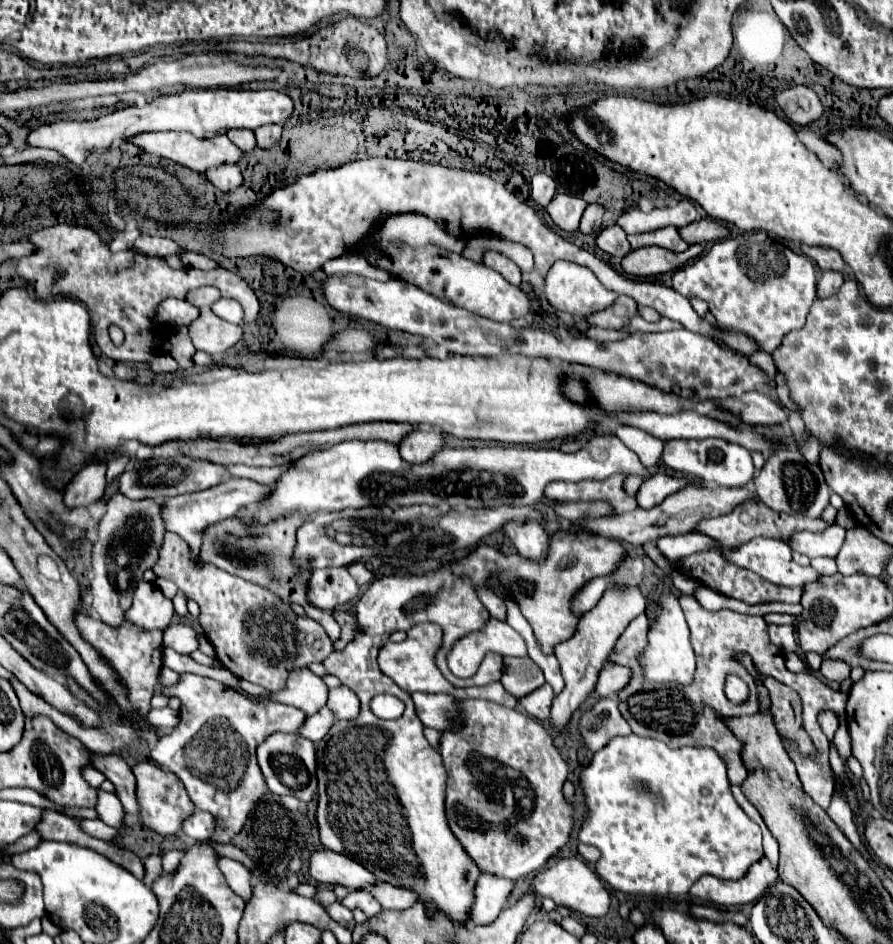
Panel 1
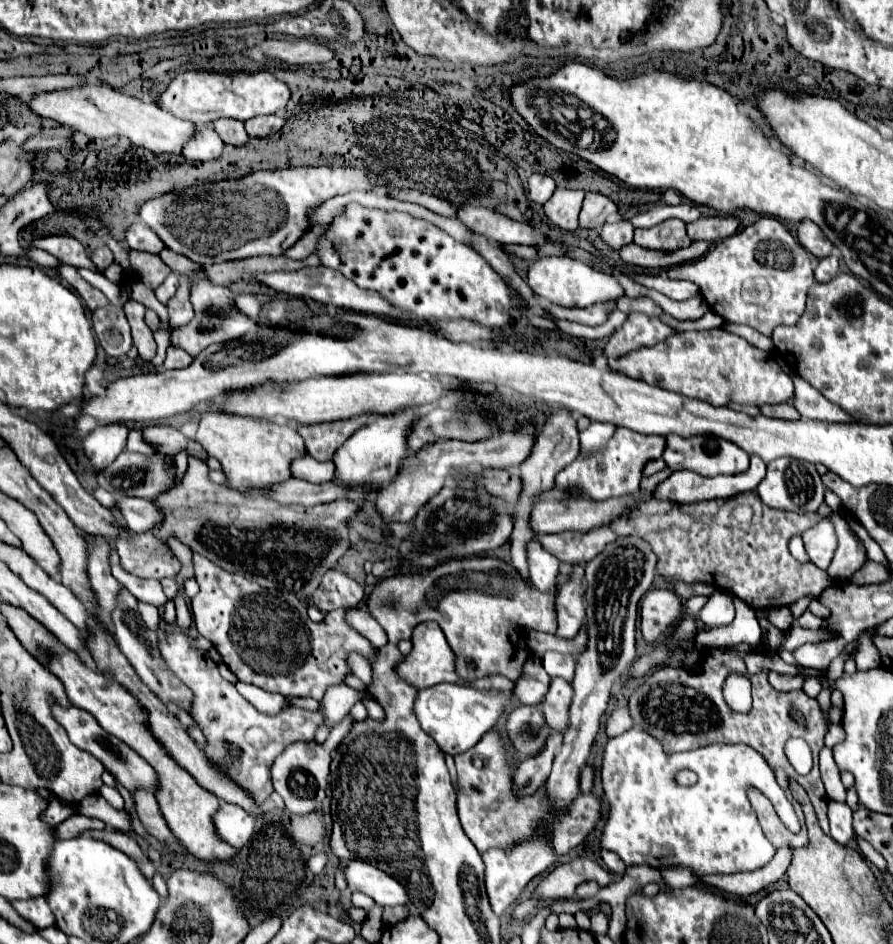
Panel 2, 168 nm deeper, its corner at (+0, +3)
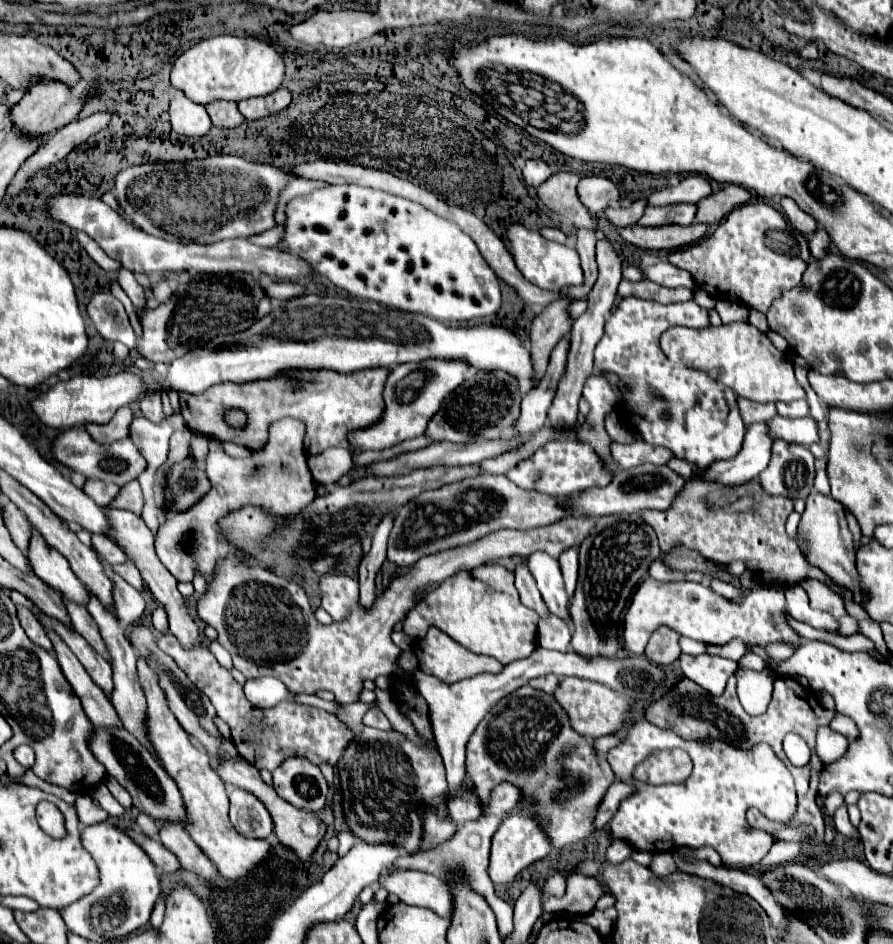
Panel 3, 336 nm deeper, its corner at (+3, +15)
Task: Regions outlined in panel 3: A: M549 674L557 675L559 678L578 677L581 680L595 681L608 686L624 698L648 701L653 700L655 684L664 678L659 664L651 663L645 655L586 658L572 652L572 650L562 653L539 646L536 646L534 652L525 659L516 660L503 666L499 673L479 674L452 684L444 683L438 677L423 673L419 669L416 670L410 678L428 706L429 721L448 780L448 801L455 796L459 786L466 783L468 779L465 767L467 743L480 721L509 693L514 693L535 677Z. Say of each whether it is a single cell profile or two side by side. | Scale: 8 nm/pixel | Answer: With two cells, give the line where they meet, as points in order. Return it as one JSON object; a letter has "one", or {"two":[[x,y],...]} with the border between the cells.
{"A":"one"}

